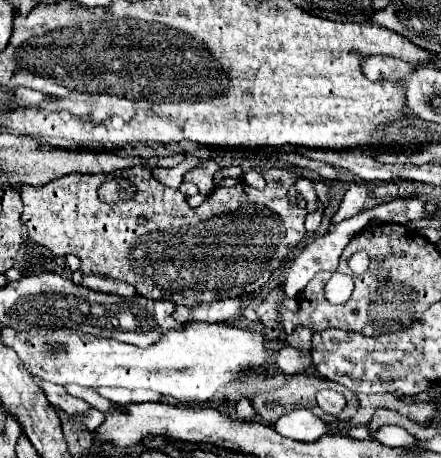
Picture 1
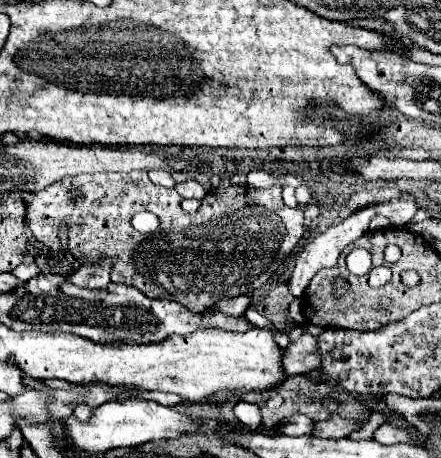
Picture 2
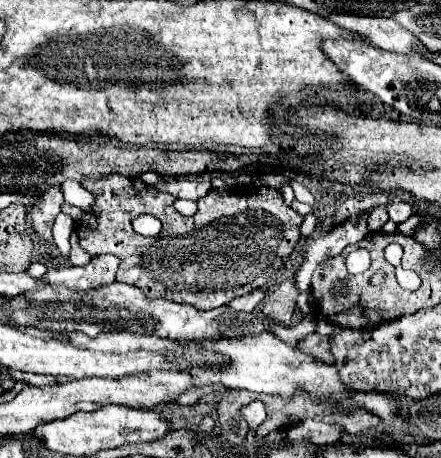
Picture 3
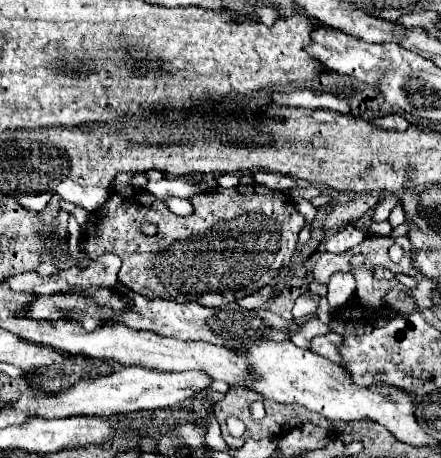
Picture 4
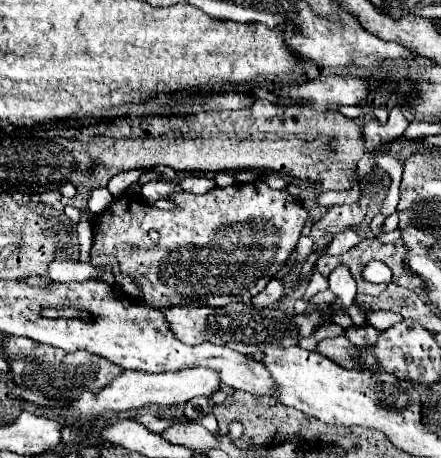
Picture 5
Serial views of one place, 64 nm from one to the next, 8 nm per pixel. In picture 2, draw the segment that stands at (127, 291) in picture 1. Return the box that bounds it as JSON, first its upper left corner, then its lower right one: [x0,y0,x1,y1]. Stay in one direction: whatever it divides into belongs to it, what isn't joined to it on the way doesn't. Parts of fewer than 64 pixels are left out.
[64,258,112,288]

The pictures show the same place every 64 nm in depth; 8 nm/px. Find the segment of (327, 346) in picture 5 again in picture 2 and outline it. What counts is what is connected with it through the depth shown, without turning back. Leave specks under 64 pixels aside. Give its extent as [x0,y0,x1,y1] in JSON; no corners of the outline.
[284,334,322,374]

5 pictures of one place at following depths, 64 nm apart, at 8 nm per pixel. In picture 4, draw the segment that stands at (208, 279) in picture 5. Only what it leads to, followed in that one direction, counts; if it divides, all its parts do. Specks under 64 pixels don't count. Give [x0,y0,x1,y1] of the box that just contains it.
[88,184,306,306]

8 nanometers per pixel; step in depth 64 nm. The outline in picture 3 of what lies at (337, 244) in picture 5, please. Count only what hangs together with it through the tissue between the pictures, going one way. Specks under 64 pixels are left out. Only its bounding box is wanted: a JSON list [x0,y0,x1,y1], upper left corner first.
[296,216,368,292]

